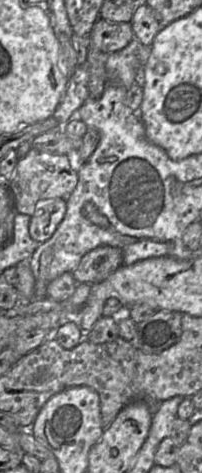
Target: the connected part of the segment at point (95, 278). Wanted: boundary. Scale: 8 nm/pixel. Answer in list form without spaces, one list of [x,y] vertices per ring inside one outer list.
[[[99,246],[87,253],[71,274],[78,284],[99,283],[119,268],[122,260],[123,253],[120,248]]]

